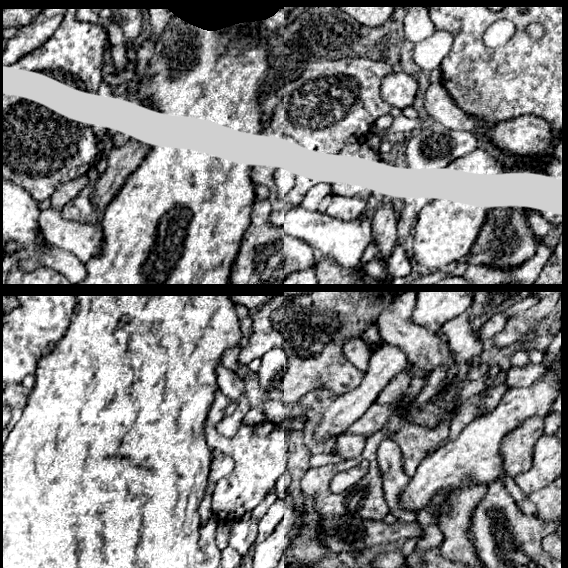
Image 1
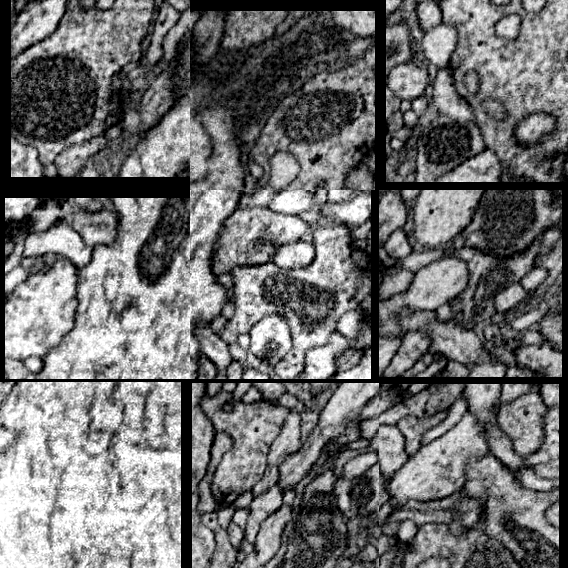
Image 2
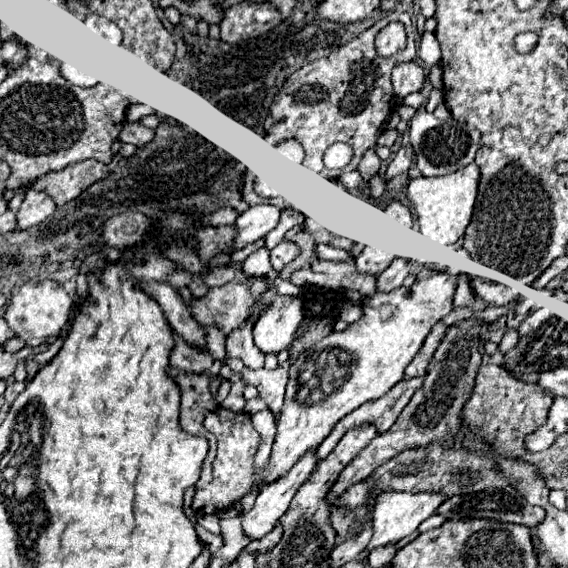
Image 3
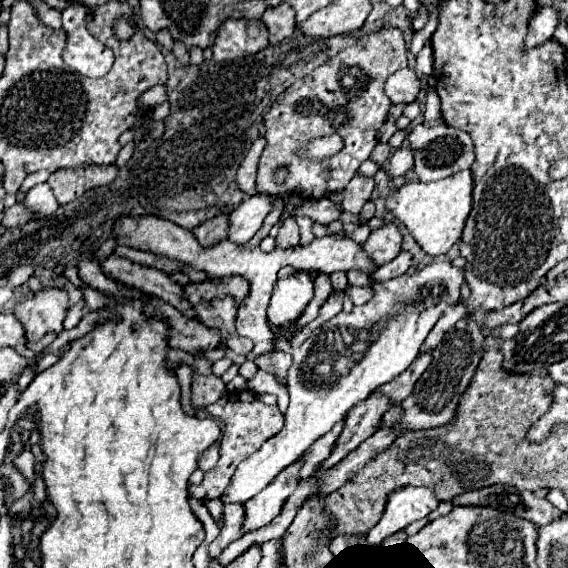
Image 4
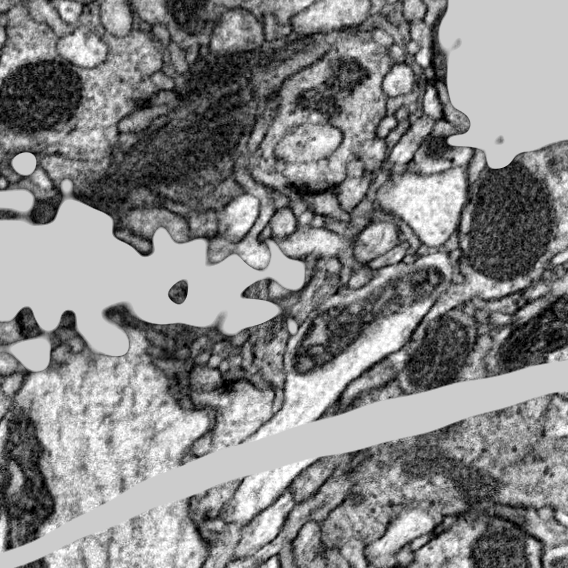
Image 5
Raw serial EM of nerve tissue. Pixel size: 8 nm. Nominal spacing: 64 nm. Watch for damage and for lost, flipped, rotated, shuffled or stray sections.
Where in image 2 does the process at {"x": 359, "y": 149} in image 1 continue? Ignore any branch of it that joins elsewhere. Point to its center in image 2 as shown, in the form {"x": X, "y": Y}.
{"x": 362, "y": 180}

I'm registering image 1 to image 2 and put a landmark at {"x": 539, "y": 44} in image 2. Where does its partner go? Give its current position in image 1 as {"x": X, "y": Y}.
{"x": 527, "y": 52}

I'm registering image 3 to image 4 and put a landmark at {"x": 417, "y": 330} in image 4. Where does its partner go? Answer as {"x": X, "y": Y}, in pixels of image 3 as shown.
{"x": 410, "y": 343}

